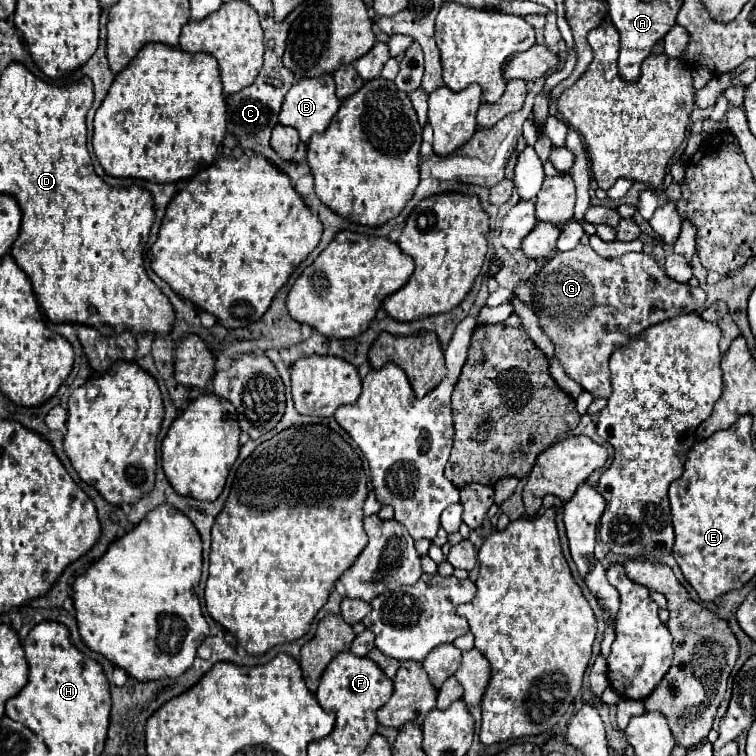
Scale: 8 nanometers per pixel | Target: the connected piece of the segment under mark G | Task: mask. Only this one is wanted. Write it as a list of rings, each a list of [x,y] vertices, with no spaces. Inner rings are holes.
[[[578,244],[570,252],[556,254],[534,278],[534,290],[534,312],[540,318],[540,326],[554,342],[554,356],[560,360],[564,372],[596,398],[610,396],[612,386],[608,360],[616,348],[628,344],[636,334],[640,334],[652,324],[664,322],[672,316],[700,310],[706,300],[702,288],[672,282],[672,278],[668,278],[658,266],[658,262],[646,252],[630,252],[622,258],[602,258],[590,246],[584,244]]]

